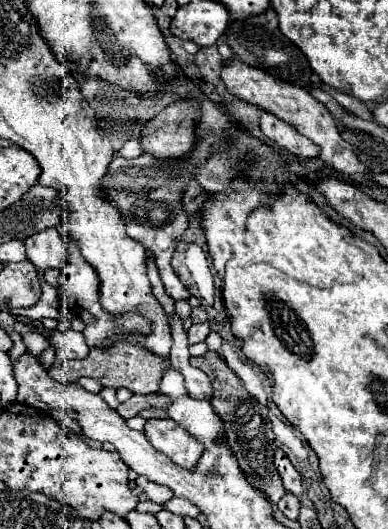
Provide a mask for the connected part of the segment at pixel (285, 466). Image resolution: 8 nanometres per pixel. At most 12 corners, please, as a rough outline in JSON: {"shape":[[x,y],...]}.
{"shape":[[283,450],[275,452],[281,480],[287,492],[301,498],[301,474]]}

